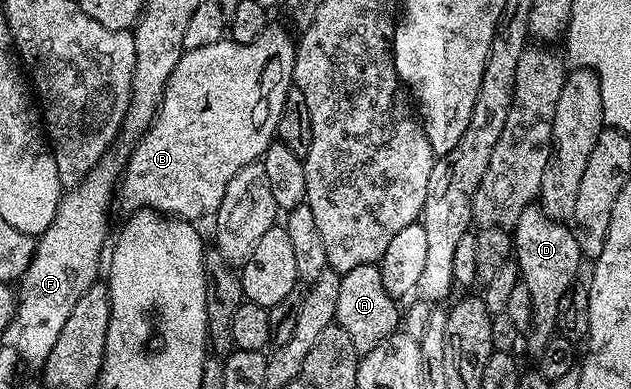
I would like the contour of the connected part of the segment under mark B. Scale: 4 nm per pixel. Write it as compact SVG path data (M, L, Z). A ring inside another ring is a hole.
M276 26L266 28L263 34L259 34L259 38L255 38L255 42L237 44L234 40L222 38L211 46L199 46L199 50L182 51L179 62L167 82L163 102L155 114L153 123L142 134L141 139L137 141L137 145L134 146L126 159L119 181L119 204L126 208L126 213L132 214L143 208L151 208L154 212L161 213L162 216L171 216L178 220L188 220L190 222L201 222L204 216L212 217L216 213L217 207L223 202L227 182L231 182L231 178L235 178L235 174L239 174L239 170L243 170L243 166L258 163L261 157L265 155L267 146L274 143L279 114L283 114L283 103L278 102L278 100L282 93L290 87L296 57L297 46L294 37L289 37L283 29L276 28Z

